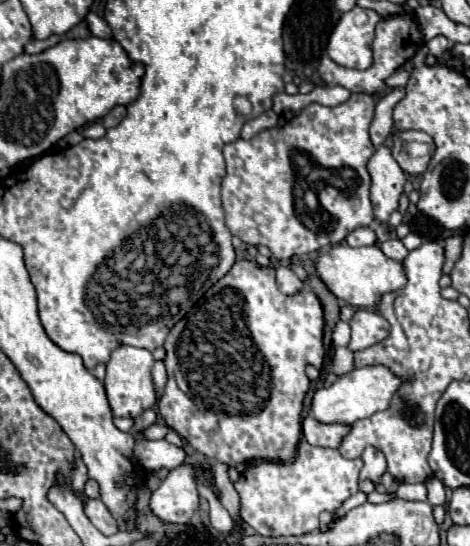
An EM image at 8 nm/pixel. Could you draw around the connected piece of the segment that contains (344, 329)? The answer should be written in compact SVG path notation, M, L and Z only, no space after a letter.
M340 320L334 328L332 340L334 340L334 346L348 346L348 342L350 342L350 324Z

